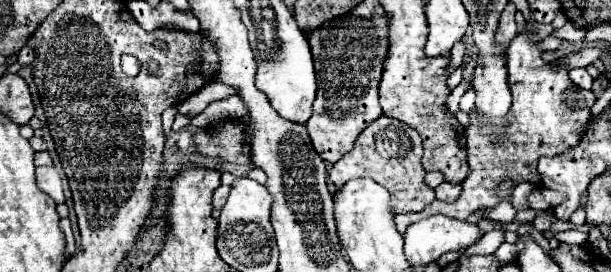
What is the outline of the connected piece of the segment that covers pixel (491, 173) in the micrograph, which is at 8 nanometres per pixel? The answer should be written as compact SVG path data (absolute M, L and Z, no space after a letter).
M529 22L525 28L511 40L507 48L507 72L509 72L509 88L513 94L513 104L509 110L509 130L505 146L493 148L493 136L485 134L485 130L477 130L477 112L471 112L471 128L467 130L467 152L469 152L469 176L463 182L461 196L453 202L433 200L425 210L413 214L397 214L397 230L405 234L407 226L419 222L421 218L443 214L451 218L465 220L469 218L479 206L495 206L503 198L493 194L493 186L509 174L509 178L519 182L533 182L537 184L537 158L539 156L553 156L561 154L567 148L575 146L581 138L581 130L591 116L591 106L595 104L595 94L591 90L583 90L575 86L565 68L555 70L549 62L543 60L543 50L539 48L541 40L535 40L535 30Z

